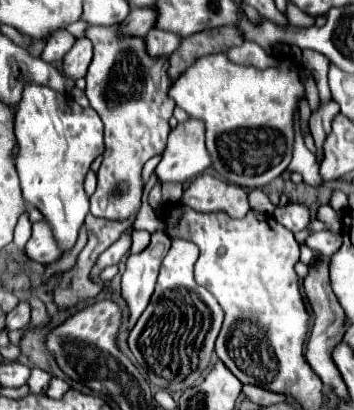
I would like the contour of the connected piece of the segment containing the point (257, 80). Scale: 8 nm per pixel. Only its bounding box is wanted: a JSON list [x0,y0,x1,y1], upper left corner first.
[168,55,304,189]

